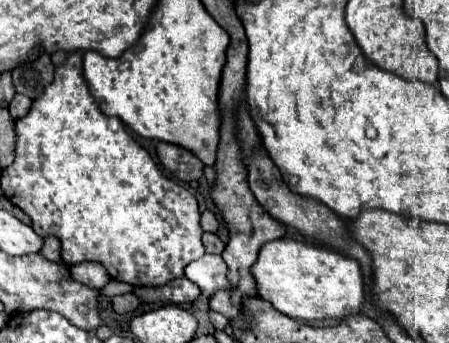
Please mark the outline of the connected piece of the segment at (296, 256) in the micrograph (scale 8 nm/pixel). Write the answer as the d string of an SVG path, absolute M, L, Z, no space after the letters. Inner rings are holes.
M292 238L266 242L252 266L258 296L268 300L280 314L294 320L326 320L358 314L364 302L362 272L354 258L326 246L304 244Z

